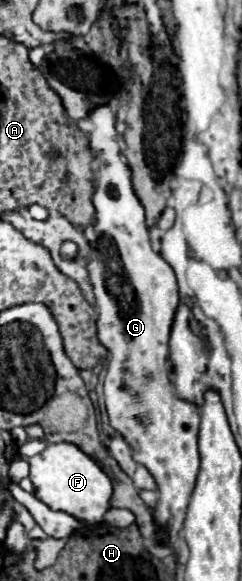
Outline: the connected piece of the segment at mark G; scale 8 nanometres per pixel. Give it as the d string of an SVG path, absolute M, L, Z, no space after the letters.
M96 106L90 110L88 122L94 124L94 130L88 132L90 138L90 148L94 156L98 156L102 162L100 166L100 176L98 176L98 186L94 192L94 208L96 208L96 224L94 224L94 234L96 234L96 248L92 250L92 260L88 264L90 280L94 286L96 294L96 308L98 308L98 338L100 342L108 348L110 358L108 358L108 368L106 368L106 378L104 378L104 398L106 398L106 412L110 426L122 434L122 438L128 442L132 448L132 458L146 466L148 472L154 476L160 492L160 504L154 508L154 518L160 526L164 526L170 534L170 544L168 546L154 546L152 554L158 558L164 558L174 552L172 542L178 534L178 530L184 524L188 500L192 496L194 484L196 484L196 474L200 468L200 458L198 458L198 424L200 424L200 412L194 402L182 400L176 396L174 386L168 378L168 336L170 336L170 326L172 318L178 306L178 286L176 286L176 276L172 266L162 260L160 254L156 254L150 246L150 236L148 228L144 224L144 208L140 200L136 198L130 182L130 168L126 166L124 156L120 154L118 148L118 132L116 132L116 120L112 108L106 106Z

